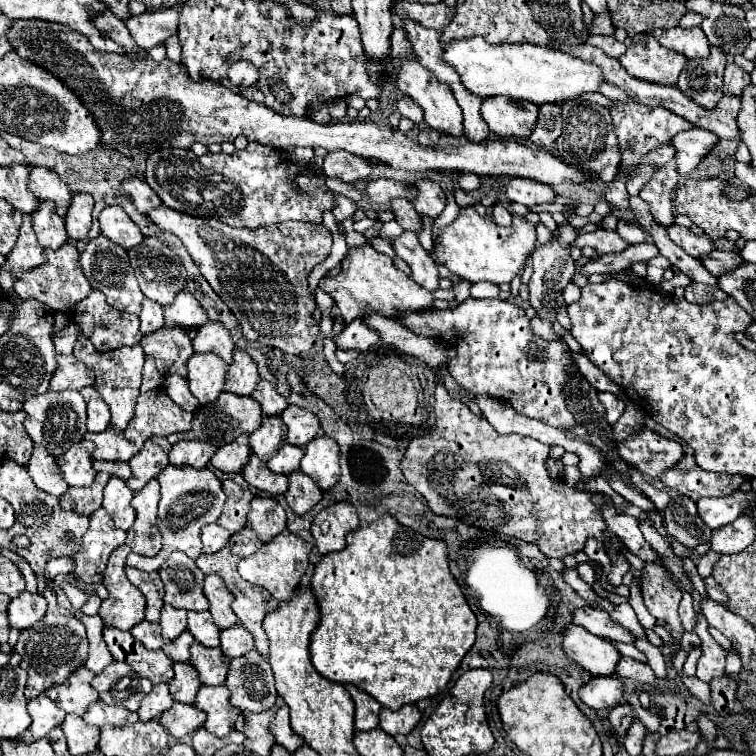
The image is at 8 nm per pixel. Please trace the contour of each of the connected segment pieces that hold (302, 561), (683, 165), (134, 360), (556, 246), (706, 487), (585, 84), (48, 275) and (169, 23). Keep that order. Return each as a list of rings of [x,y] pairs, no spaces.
[[[279,533],[273,537],[269,543],[263,543],[259,551],[255,551],[249,557],[243,557],[239,561],[239,575],[249,581],[251,585],[259,585],[261,589],[269,591],[273,599],[277,601],[287,601],[293,595],[293,589],[303,581],[309,565],[309,553],[311,553],[311,543],[303,541],[301,537],[293,533]]]
[[[691,127],[689,131],[677,133],[671,145],[677,149],[675,161],[679,167],[679,175],[691,173],[701,163],[701,159],[717,145],[717,141],[719,137],[715,137],[715,133],[707,133],[705,129]]]
[[[79,335],[75,341],[75,349],[73,355],[83,361],[97,377],[95,381],[95,389],[101,393],[103,401],[109,405],[111,409],[111,425],[125,429],[127,423],[133,417],[133,409],[135,409],[135,401],[139,397],[139,385],[141,385],[141,371],[143,371],[143,361],[145,361],[145,353],[141,349],[141,345],[133,345],[133,347],[123,347],[123,349],[115,349],[115,351],[97,351],[91,341],[85,335]]]
[[[569,223],[557,229],[557,235],[553,235],[553,241],[545,247],[537,247],[531,255],[531,265],[533,265],[533,277],[529,281],[529,303],[537,309],[537,315],[545,321],[555,321],[555,309],[565,305],[563,301],[563,289],[565,285],[571,281],[573,273],[575,273],[575,261],[571,259],[571,251],[569,245],[573,245],[573,241],[577,239],[577,229],[571,227]]]
[[[685,455],[677,467],[665,471],[659,477],[659,481],[665,487],[691,497],[693,501],[697,501],[701,497],[731,495],[735,489],[739,489],[739,485],[745,479],[747,477],[743,477],[743,475],[735,475],[735,479],[731,479],[727,475],[703,471],[703,469],[699,469],[699,465],[695,463],[695,457],[691,457],[691,455]]]
[[[467,37],[443,43],[441,47],[443,61],[459,73],[465,89],[479,95],[481,99],[503,95],[511,99],[531,101],[537,105],[563,103],[579,97],[585,91],[597,91],[597,87],[603,83],[603,75],[597,65],[541,45],[531,43],[491,45],[483,37]]]
[[[65,243],[63,247],[59,247],[57,251],[53,249],[45,249],[45,263],[41,263],[39,267],[23,273],[23,277],[19,277],[19,281],[15,281],[15,293],[27,301],[27,299],[37,299],[41,303],[45,303],[47,307],[51,307],[53,311],[67,311],[73,313],[75,305],[85,299],[91,293],[91,285],[89,281],[83,277],[81,273],[81,265],[79,265],[79,251],[75,245]]]
[[[179,3],[171,9],[159,11],[155,15],[143,13],[137,17],[131,17],[129,21],[125,21],[127,29],[131,31],[133,39],[137,41],[137,45],[145,51],[157,47],[157,45],[165,45],[165,41],[177,33],[177,23],[179,23]]]

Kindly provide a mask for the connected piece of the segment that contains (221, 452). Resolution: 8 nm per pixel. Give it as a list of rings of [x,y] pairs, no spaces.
[[[243,433],[235,441],[219,447],[217,453],[211,457],[211,465],[223,473],[239,473],[249,457],[251,447],[247,441],[247,433]]]

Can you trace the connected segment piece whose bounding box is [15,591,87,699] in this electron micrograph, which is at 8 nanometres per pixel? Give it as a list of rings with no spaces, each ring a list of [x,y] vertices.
[[[53,591],[45,593],[45,599],[49,603],[45,617],[33,627],[23,629],[15,645],[15,651],[23,657],[21,667],[27,671],[27,687],[25,687],[27,699],[35,699],[51,685],[63,683],[75,669],[79,669],[87,661],[87,635],[83,623],[71,611],[61,609],[57,605]]]

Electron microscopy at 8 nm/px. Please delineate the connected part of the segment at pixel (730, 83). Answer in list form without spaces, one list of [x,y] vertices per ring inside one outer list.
[[[729,63],[725,67],[725,95],[737,95],[741,97],[741,91],[751,83],[751,77],[747,71],[743,71],[739,65]]]

